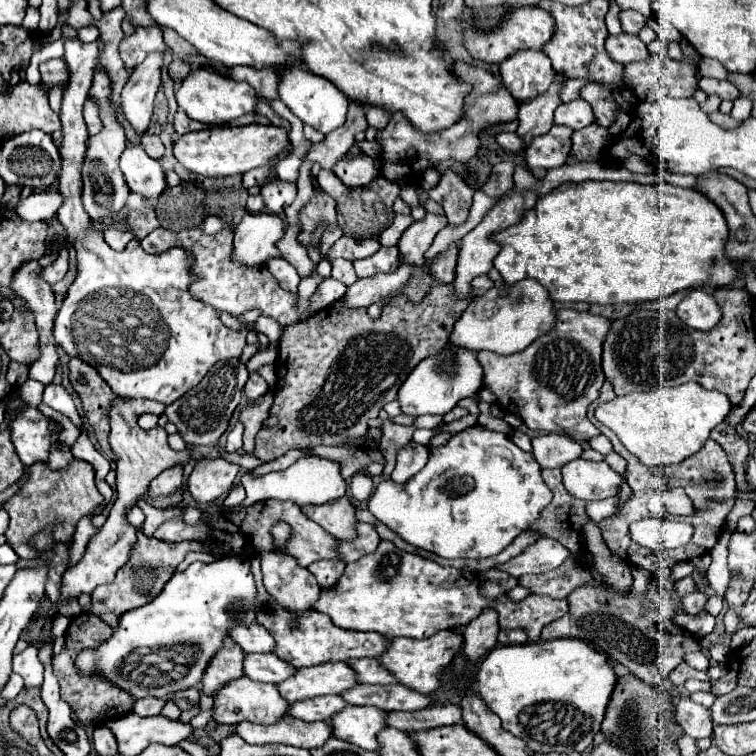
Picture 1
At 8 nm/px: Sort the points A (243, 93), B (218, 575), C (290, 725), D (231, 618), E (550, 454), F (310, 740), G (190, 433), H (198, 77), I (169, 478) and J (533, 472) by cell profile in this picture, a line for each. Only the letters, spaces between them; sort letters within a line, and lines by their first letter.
A H
B D
C F
E
G
I
J

